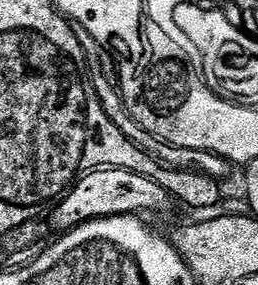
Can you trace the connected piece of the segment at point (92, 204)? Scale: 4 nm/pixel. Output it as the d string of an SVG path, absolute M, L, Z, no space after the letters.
M90 170L88 174L82 175L76 181L75 185L54 203L51 216L49 216L50 229L57 232L66 232L74 230L76 226L83 226L86 222L92 222L98 218L121 218L124 216L147 216L152 210L153 213L159 214L162 210L167 210L173 205L173 199L170 192L161 188L153 180L141 176L132 170Z

